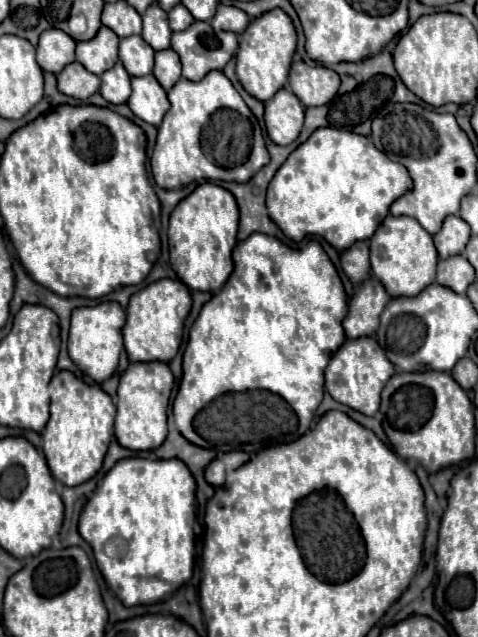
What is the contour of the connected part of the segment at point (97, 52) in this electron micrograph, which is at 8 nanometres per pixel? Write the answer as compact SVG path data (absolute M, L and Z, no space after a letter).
M102 26L92 40L76 44L76 60L100 76L118 62L118 42L120 38L108 26Z

